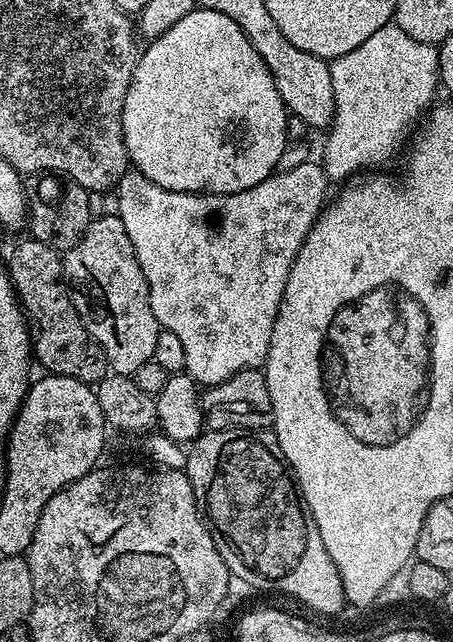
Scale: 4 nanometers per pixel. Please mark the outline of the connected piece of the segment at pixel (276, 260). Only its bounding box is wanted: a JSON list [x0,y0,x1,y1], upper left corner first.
[114,162,330,386]

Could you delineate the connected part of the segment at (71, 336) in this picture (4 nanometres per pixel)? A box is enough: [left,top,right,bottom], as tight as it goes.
[6,238,109,385]

